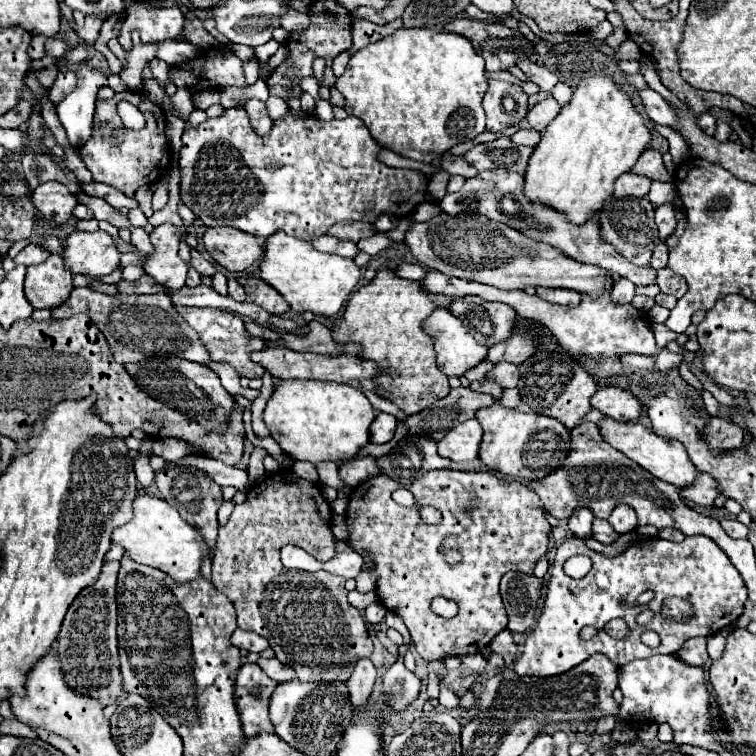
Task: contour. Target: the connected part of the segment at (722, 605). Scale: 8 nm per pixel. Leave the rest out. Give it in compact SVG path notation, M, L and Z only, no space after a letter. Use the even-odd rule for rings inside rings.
M703 535L685 537L681 543L671 543L665 539L641 539L635 545L631 545L623 555L613 559L587 549L587 545L581 539L571 537L557 547L543 615L539 617L537 627L527 637L523 655L515 661L515 673L529 677L533 675L551 677L569 671L571 667L583 663L595 653L607 655L607 659L611 659L611 663L617 663L617 667L623 667L625 663L635 659L647 659L657 653L671 655L679 651L679 647L691 637L709 637L733 625L743 613L745 601L747 601L747 587L739 571L733 567L725 551L709 537ZM573 555L591 557L593 569L587 573L587 577L573 579L565 575L563 565ZM643 591L653 591L655 597L643 607L633 607L635 599ZM665 597L691 599L695 607L695 617L685 623L665 621L661 617L661 607ZM643 609L653 611L653 621L641 627L635 623L635 617ZM617 617L623 619L629 627L629 635L625 639L613 639L603 631L603 625ZM585 625L597 627L599 633L595 635L595 639L591 641L579 639L579 631ZM645 629L653 629L659 633L661 645L657 649L651 649L641 643L639 635Z

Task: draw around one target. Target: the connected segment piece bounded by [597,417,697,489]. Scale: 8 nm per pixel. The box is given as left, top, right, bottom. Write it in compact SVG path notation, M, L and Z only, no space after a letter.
M605 417L605 419L601 419L597 423L597 427L599 427L601 437L605 439L605 443L609 443L617 451L621 451L629 459L633 459L637 465L647 469L657 479L663 479L665 483L671 483L677 489L683 489L683 487L687 487L687 485L691 485L695 481L697 469L689 461L689 455L687 455L685 447L679 441L671 441L671 439L659 437L651 429L647 429L643 423L639 423L639 421L635 421L635 423L619 423L615 419L607 419Z

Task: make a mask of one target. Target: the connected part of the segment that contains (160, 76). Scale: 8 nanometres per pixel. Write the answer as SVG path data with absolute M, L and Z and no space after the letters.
M153 59L153 61L149 63L149 69L151 69L151 73L153 73L153 77L155 77L157 81L167 81L167 75L169 75L169 65L167 65L165 61Z

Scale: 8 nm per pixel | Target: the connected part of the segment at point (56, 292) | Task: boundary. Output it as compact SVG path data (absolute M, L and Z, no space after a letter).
M51 255L47 261L41 265L31 265L27 267L27 277L25 277L25 297L35 309L55 309L61 303L67 301L69 293L73 289L73 275L71 271L65 269L63 259L59 255Z

